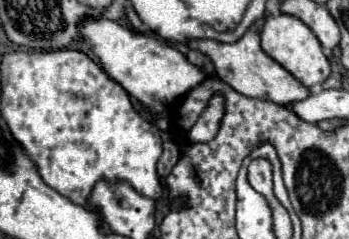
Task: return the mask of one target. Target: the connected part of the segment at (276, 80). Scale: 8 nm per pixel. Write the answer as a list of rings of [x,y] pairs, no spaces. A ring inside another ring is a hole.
[[[247,31],[239,41],[235,43],[219,43],[219,41],[211,41],[211,39],[195,39],[187,43],[191,49],[197,49],[205,55],[211,57],[213,65],[215,65],[215,73],[229,83],[237,93],[247,95],[247,97],[257,97],[263,101],[273,101],[277,105],[289,107],[297,101],[303,101],[311,95],[311,89],[305,87],[303,83],[299,83],[287,69],[283,69],[277,61],[273,61],[259,43],[259,35],[255,31]]]

